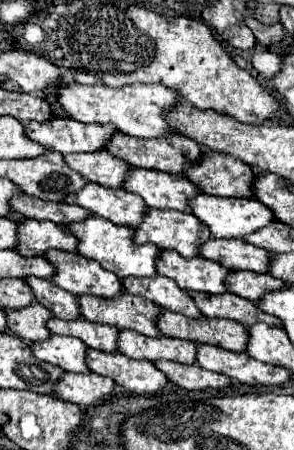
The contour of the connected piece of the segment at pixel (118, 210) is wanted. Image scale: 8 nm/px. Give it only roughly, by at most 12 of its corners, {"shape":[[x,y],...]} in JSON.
{"shape":[[88,183],[72,201],[118,225],[138,227],[144,199]]}

